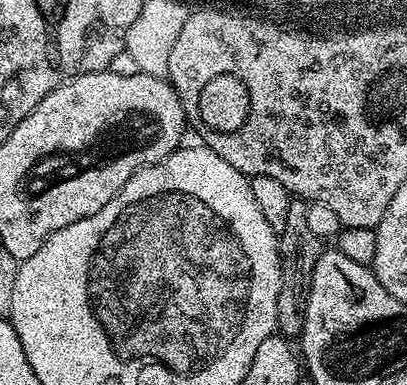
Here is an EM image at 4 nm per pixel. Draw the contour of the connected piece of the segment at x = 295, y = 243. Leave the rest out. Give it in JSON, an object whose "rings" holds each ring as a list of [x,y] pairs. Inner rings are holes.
{"rings":[[[291,201],[284,232],[278,235],[278,259],[280,260],[280,292],[278,293],[278,330],[286,336],[301,335],[304,328],[306,297],[312,284],[312,272],[316,272],[316,260],[324,249],[323,239],[311,231],[308,224],[308,206],[305,201]]]}

